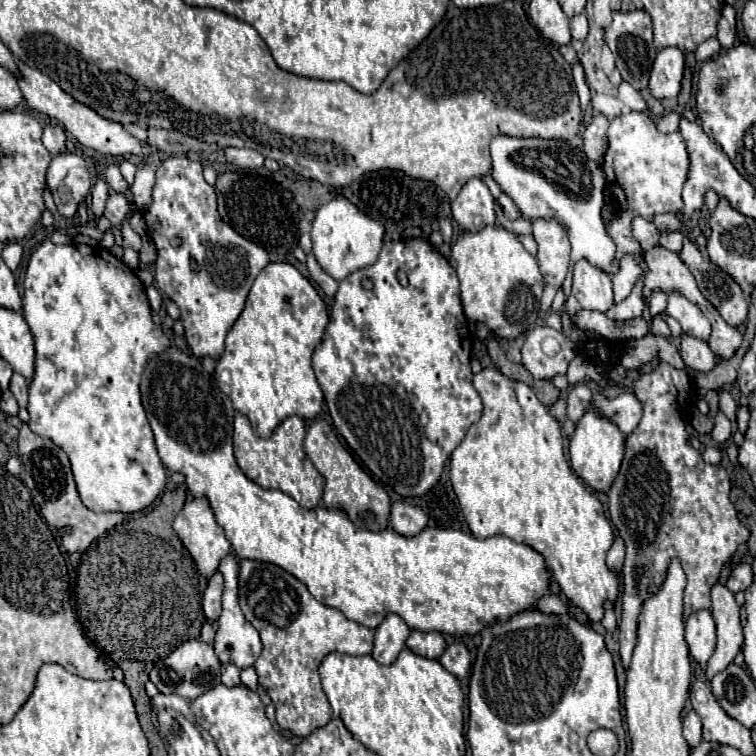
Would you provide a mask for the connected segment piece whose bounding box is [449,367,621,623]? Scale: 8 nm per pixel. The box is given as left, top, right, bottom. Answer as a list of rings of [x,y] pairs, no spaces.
[[[495,367],[479,371],[473,377],[473,385],[481,395],[485,409],[481,419],[469,427],[465,439],[449,457],[449,479],[471,533],[479,539],[503,535],[515,543],[533,547],[543,555],[551,581],[561,587],[567,601],[583,609],[590,622],[599,623],[605,615],[605,603],[617,603],[621,585],[617,573],[611,571],[605,561],[613,543],[613,527],[605,517],[601,501],[587,491],[565,461],[559,423],[535,397],[531,387],[505,377]]]

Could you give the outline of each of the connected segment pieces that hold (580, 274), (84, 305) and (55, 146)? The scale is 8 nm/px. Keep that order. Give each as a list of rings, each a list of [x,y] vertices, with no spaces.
[[[579,259],[573,265],[573,291],[567,299],[567,311],[573,315],[573,311],[585,307],[585,309],[597,309],[605,313],[613,305],[613,289],[611,289],[611,277],[591,265],[587,259]]]
[[[43,241],[29,257],[29,265],[27,265],[27,273],[25,273],[25,293],[23,293],[23,317],[33,333],[35,339],[35,377],[29,383],[29,415],[31,419],[29,429],[35,435],[41,435],[45,439],[51,439],[57,447],[61,447],[69,461],[71,461],[71,471],[75,477],[75,485],[77,485],[77,493],[83,501],[83,505],[95,513],[103,513],[103,511],[121,511],[121,513],[135,513],[141,511],[145,507],[149,507],[157,495],[161,493],[161,489],[165,487],[165,477],[167,477],[167,469],[161,465],[161,459],[157,455],[155,449],[155,441],[153,441],[153,433],[149,427],[149,421],[145,417],[143,405],[141,405],[141,393],[139,393],[139,379],[141,379],[141,367],[145,367],[149,355],[157,355],[161,351],[165,351],[165,347],[169,347],[169,339],[163,335],[161,327],[153,323],[151,317],[151,309],[149,309],[149,301],[145,295],[145,287],[143,283],[135,277],[135,273],[123,263],[119,261],[111,251],[103,249],[101,245],[97,247],[89,247],[89,245],[77,245],[77,243],[69,243],[69,245],[55,245],[51,241]]]
[[[45,125],[43,127],[43,145],[51,155],[65,153],[65,129],[59,125]]]

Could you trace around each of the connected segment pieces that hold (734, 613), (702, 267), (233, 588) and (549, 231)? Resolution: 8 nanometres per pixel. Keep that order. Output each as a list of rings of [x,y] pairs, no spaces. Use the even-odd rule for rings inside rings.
[[[715,583],[711,589],[711,613],[717,625],[717,649],[707,661],[707,677],[711,679],[717,671],[723,671],[743,647],[743,627],[739,619],[739,605],[733,593]]]
[[[689,237],[683,239],[683,249],[679,251],[679,257],[693,273],[699,285],[699,291],[705,295],[705,299],[709,299],[709,303],[717,307],[721,317],[733,327],[739,327],[741,323],[745,323],[749,303],[741,287],[733,281],[733,277],[727,275],[715,263],[703,259],[701,251]]]
[[[233,553],[225,555],[219,563],[219,571],[225,577],[225,589],[223,589],[223,613],[219,617],[219,629],[215,635],[215,653],[221,663],[235,663],[239,669],[251,667],[255,659],[261,655],[261,639],[257,629],[243,617],[243,611],[239,607],[239,595],[237,595],[237,575],[239,575],[239,561]]]
[[[535,219],[533,237],[539,245],[539,267],[545,277],[545,293],[541,299],[541,311],[551,307],[557,289],[563,285],[569,271],[569,239],[567,231],[555,219]]]

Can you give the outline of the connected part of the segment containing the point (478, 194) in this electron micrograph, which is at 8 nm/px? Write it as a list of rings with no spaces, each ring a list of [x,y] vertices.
[[[469,179],[451,203],[453,219],[467,231],[481,231],[495,221],[495,199],[481,179]]]

